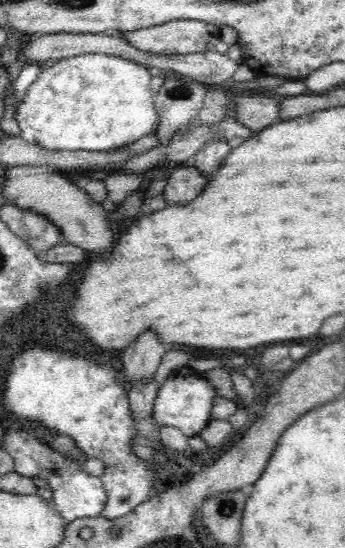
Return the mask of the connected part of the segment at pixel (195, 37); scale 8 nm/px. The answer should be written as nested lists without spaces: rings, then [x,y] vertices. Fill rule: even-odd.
[[[177,20],[159,25],[123,33],[122,38],[133,48],[147,53],[182,55],[205,51],[220,30],[219,25],[197,20]]]

